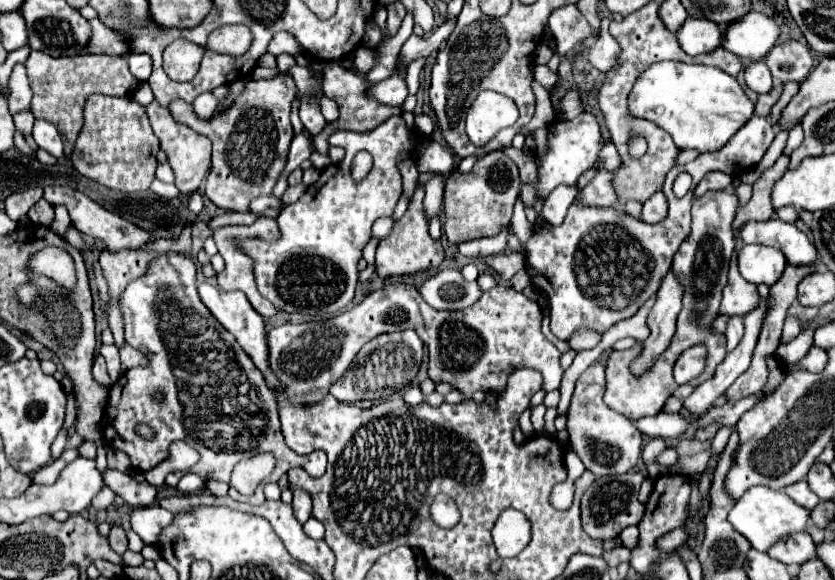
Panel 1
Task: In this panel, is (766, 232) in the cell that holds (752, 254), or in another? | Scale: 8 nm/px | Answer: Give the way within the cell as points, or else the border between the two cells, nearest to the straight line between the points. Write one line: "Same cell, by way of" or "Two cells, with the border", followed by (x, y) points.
Two cells, with the border (743, 245), (763, 244), (764, 246), (778, 248), (778, 250), (781, 250), (782, 254), (784, 254), (784, 256), (786, 257), (787, 263)

